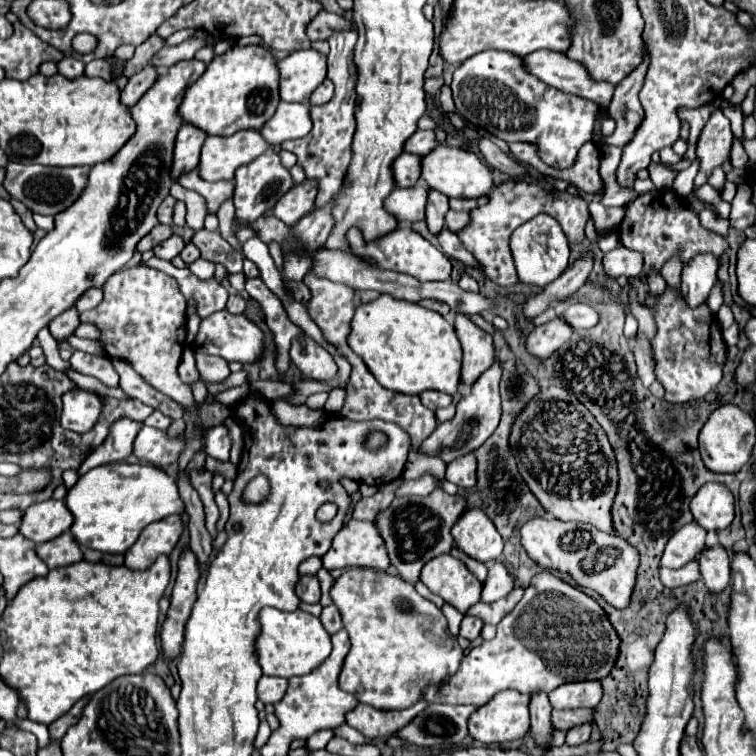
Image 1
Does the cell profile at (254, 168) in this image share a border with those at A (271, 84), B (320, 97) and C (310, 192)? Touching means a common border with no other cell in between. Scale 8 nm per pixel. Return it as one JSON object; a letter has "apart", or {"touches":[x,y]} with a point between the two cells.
{"A":"apart","B":"apart","C":{"touches":[280,197]}}

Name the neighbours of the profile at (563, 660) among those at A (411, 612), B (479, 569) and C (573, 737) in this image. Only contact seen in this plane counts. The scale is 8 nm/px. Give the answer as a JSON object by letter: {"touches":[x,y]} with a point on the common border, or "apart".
{"A":{"touches":[444,679]},"B":"apart","C":"apart"}

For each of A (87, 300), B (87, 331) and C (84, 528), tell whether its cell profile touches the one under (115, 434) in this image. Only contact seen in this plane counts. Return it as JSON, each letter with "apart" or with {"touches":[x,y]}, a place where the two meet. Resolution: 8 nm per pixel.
{"A":"apart","B":"apart","C":{"touches":[101,465]}}

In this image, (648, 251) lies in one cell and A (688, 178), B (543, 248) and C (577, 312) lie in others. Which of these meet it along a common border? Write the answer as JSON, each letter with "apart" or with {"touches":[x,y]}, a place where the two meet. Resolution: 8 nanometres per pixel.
{"A":{"touches":[676,193]},"B":"apart","C":"apart"}

